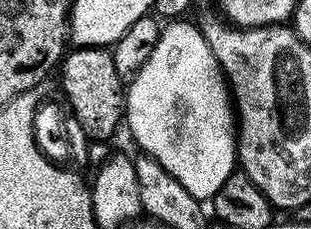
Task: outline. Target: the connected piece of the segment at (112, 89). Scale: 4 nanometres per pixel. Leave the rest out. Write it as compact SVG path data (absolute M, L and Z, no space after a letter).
M79 46L74 50L76 52L68 51L61 61L63 92L67 95L70 115L81 124L89 141L107 140L125 120L125 81L117 74L117 66L113 66L113 58L106 47Z

